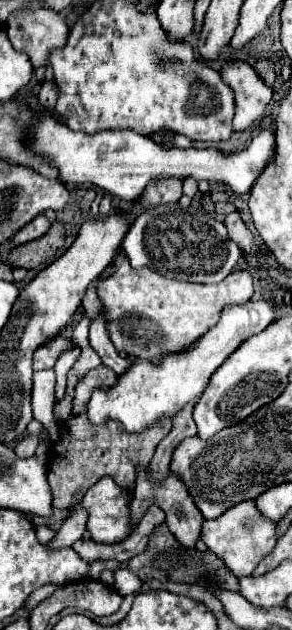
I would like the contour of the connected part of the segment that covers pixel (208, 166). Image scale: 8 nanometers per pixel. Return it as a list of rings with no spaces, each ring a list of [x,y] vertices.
[[[36,96],[18,98],[20,102],[28,104],[34,112],[44,112],[42,118],[34,118],[34,136],[30,140],[30,150],[34,150],[38,156],[48,158],[52,164],[60,170],[62,182],[76,182],[76,184],[94,184],[120,200],[134,202],[138,200],[146,184],[152,176],[166,176],[166,178],[196,178],[212,182],[212,184],[228,184],[236,194],[250,192],[250,186],[256,182],[258,174],[262,172],[262,166],[270,160],[270,154],[274,152],[274,132],[262,130],[248,148],[244,148],[238,154],[222,154],[214,148],[198,150],[198,148],[162,148],[154,144],[148,136],[136,134],[134,130],[100,130],[94,134],[86,132],[74,132],[68,126],[62,126],[52,118],[50,112],[44,110],[44,106],[38,102]]]

